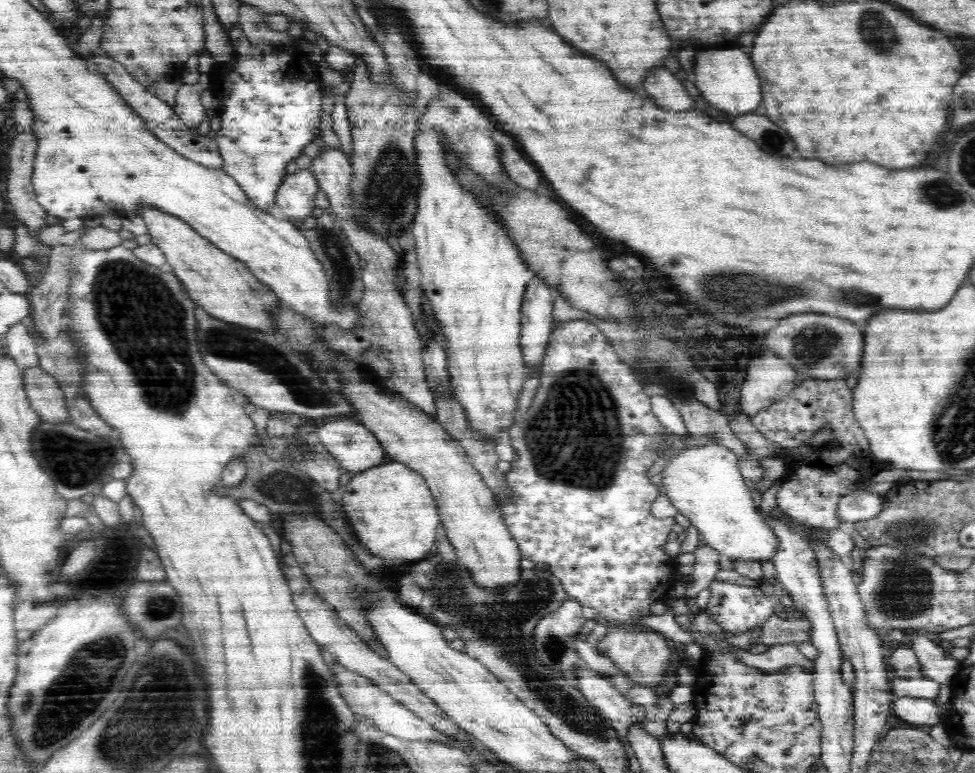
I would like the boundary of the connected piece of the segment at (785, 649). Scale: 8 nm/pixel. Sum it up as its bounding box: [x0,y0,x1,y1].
[736,643,814,672]

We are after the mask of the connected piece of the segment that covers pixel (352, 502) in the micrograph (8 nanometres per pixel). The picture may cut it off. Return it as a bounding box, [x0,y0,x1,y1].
[341,459,441,568]

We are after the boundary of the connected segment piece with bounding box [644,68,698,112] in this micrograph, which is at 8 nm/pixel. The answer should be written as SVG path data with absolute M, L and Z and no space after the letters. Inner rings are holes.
M656 68L644 82L644 90L654 96L654 104L662 104L662 108L670 108L672 112L686 112L686 108L694 108L698 98L686 92L678 78L674 78L666 68Z

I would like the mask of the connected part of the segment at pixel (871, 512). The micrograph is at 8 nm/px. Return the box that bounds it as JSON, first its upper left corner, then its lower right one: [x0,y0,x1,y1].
[837,488,884,528]

